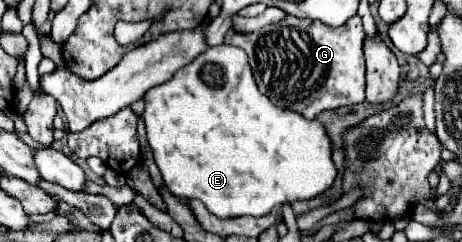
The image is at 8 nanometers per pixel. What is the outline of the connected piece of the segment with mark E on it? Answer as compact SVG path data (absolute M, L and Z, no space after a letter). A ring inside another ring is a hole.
M218 45L218 47L210 47L206 49L202 55L198 55L198 59L194 59L194 63L188 63L186 67L182 67L180 71L174 73L174 77L166 83L162 83L162 87L154 87L150 91L146 91L144 95L146 101L146 111L144 111L144 123L146 123L146 133L148 133L148 143L152 147L156 165L164 177L164 183L168 187L170 193L174 193L176 197L186 197L186 199L198 199L206 205L206 209L210 213L214 213L220 219L232 219L232 217L242 217L242 215L250 215L250 217L262 217L268 215L276 205L284 205L284 203L292 203L292 201L304 201L304 199L314 199L318 195L322 195L326 189L332 187L334 179L336 179L336 167L332 163L332 143L330 137L324 129L324 125L318 119L306 119L304 115L290 111L290 109L282 109L278 105L274 105L266 95L262 95L256 87L254 75L250 71L248 65L248 57L240 47L232 47L232 45Z

